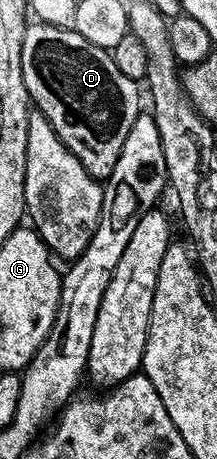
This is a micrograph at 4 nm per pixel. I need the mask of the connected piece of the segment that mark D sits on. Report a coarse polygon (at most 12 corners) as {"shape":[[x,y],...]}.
{"shape":[[32,23],[31,103],[93,179],[141,115],[136,81],[74,28]]}

